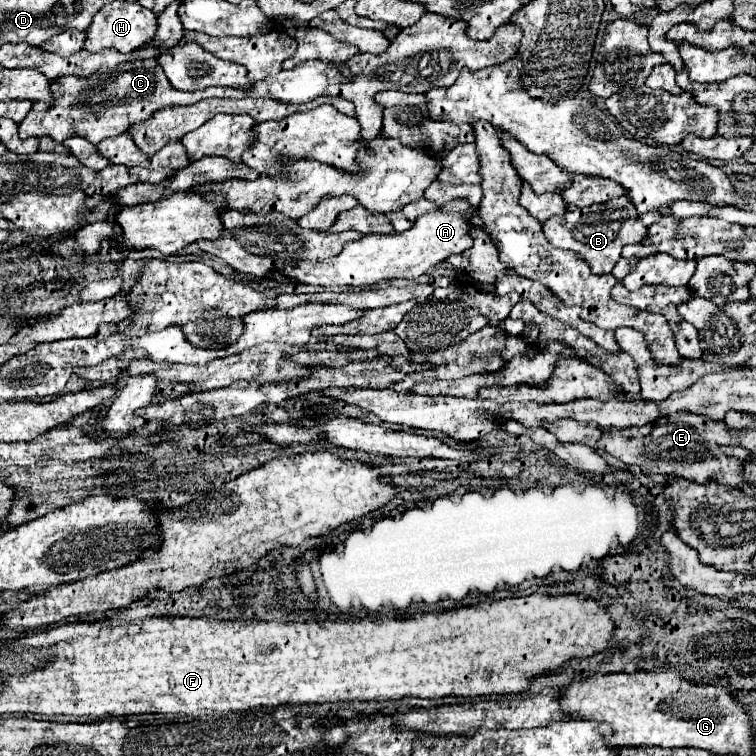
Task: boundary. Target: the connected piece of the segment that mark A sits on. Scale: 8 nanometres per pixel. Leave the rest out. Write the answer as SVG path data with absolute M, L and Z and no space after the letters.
M451 200L449 204L439 206L433 212L421 214L415 224L405 232L391 234L367 234L357 242L347 242L343 252L331 260L323 262L301 262L299 266L289 266L281 274L303 282L303 284L321 284L321 286L371 286L391 278L415 280L417 276L429 272L433 266L443 262L451 254L461 254L473 246L469 236L471 218L477 214L477 208L471 210L467 200Z

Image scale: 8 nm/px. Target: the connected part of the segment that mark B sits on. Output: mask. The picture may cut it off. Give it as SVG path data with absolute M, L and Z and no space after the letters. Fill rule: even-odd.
M621 196L599 206L569 210L563 216L553 216L543 222L543 234L555 248L579 252L581 258L591 266L593 274L609 274L621 258L621 248L625 244L641 242L647 234L647 226L643 226L637 216L637 208Z

